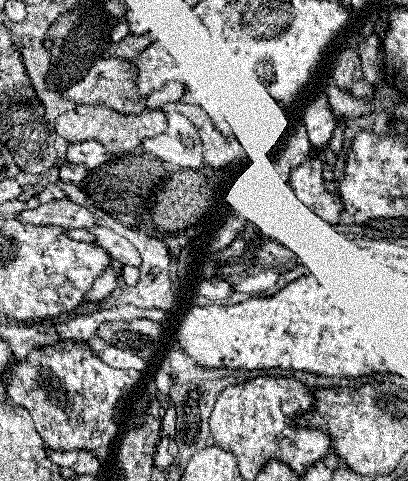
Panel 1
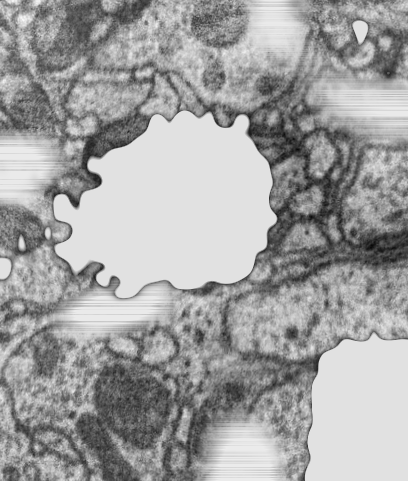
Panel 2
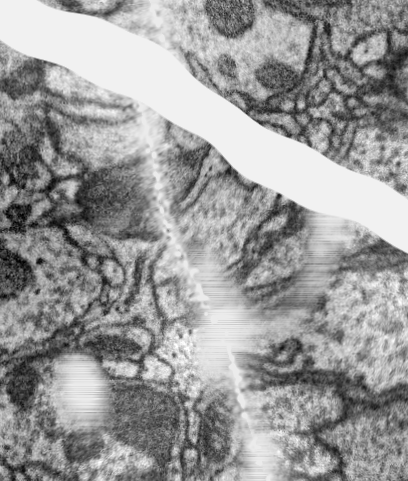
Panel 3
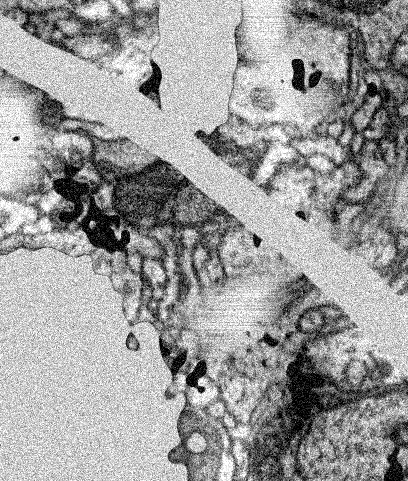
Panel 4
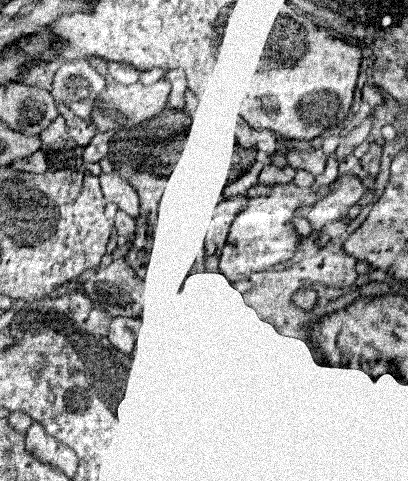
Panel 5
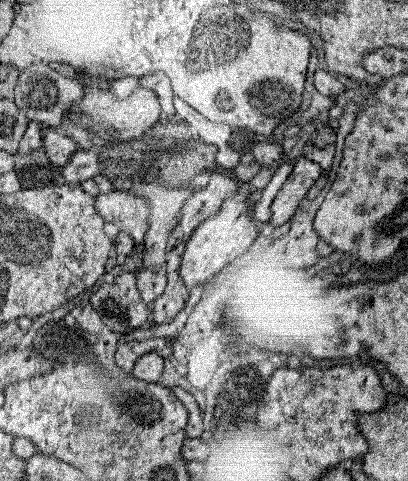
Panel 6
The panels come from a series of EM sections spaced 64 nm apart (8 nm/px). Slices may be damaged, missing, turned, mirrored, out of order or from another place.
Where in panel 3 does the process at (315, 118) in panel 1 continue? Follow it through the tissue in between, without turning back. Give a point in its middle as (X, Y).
(318, 134)

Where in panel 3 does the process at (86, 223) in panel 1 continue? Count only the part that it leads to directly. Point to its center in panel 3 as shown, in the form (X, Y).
(86, 239)

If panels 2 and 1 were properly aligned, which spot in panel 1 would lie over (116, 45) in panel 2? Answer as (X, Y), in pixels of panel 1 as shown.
(117, 77)

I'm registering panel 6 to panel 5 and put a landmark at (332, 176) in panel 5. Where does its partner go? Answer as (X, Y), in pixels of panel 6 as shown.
(294, 160)

